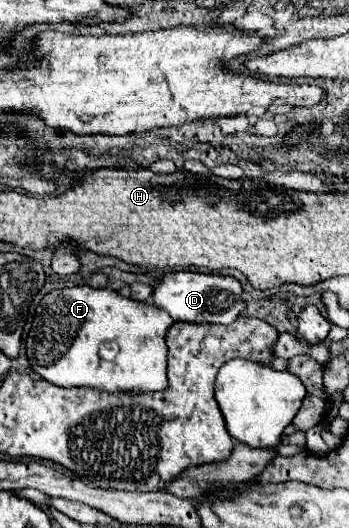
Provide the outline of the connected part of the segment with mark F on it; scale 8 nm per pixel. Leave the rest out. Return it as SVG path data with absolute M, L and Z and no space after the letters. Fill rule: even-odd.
M74 286L48 292L38 304L32 320L32 328L26 338L26 356L32 370L52 382L56 386L74 388L74 386L90 386L106 392L158 392L168 388L166 378L166 332L174 324L170 314L152 304L136 302L132 298L124 298L108 288L90 288L90 286ZM106 342L114 342L118 352L112 362L102 360L100 346Z

